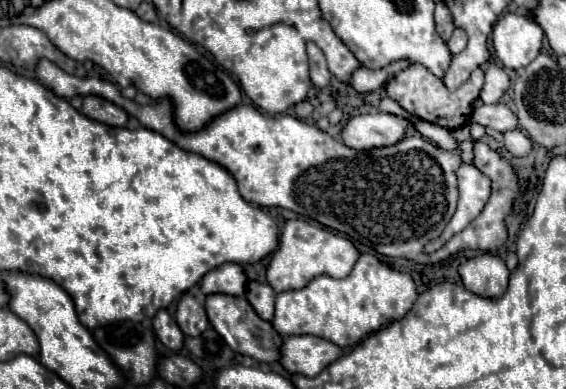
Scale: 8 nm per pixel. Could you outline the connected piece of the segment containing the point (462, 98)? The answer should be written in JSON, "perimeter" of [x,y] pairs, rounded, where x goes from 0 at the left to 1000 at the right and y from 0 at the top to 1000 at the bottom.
{"perimeter":[[[728,165],[724,175],[710,180],[693,206],[682,211],[682,242],[686,242],[686,252],[703,262],[728,298],[753,308],[753,314],[763,314],[763,319],[774,319],[788,334],[802,334],[802,329],[820,324],[830,308],[834,267],[845,257],[852,221],[855,221],[855,180],[852,175],[841,175],[834,185],[830,206],[820,221],[813,221],[806,237],[792,237],[781,221],[781,206],[770,201],[753,170]]]}

